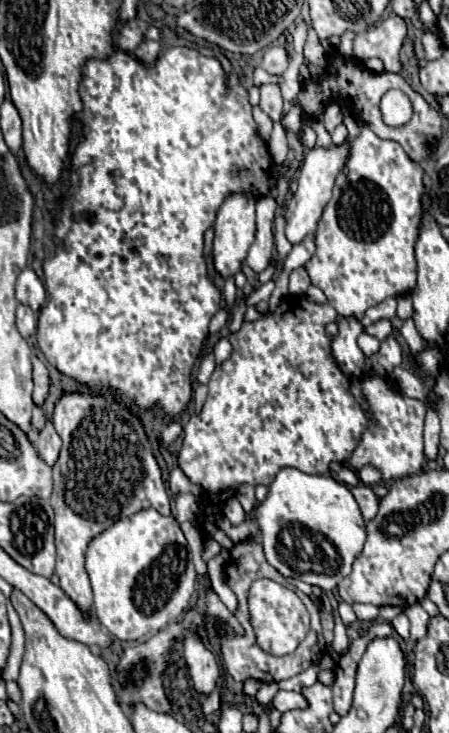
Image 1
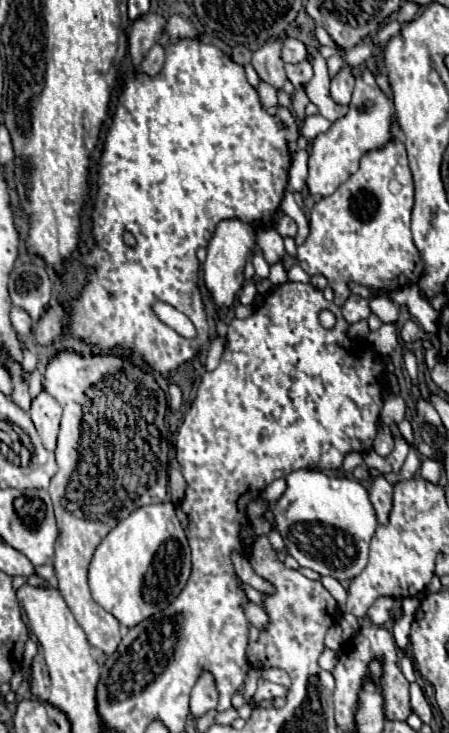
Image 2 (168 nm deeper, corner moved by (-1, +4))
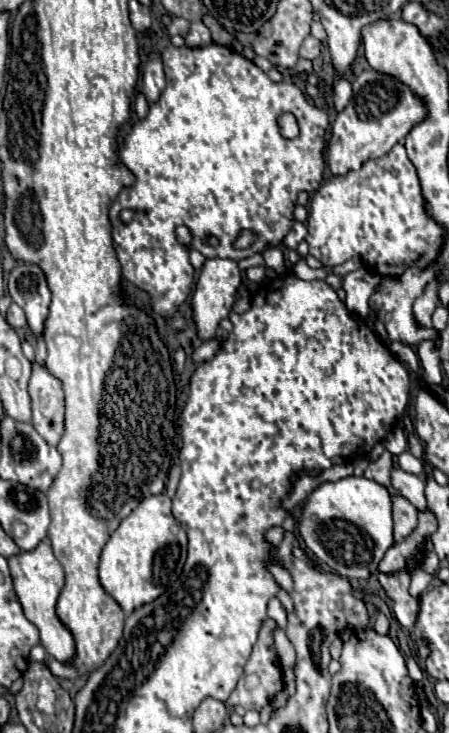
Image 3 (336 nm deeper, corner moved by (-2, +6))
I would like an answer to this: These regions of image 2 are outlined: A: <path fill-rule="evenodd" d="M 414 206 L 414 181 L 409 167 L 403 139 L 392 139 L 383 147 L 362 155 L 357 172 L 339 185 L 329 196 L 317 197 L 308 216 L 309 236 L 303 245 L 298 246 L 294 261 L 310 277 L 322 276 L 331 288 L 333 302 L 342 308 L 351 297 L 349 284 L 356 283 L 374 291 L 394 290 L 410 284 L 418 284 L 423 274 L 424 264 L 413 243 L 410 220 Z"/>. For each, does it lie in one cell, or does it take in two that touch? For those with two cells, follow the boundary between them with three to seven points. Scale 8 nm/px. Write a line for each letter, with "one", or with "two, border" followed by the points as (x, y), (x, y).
A: one

